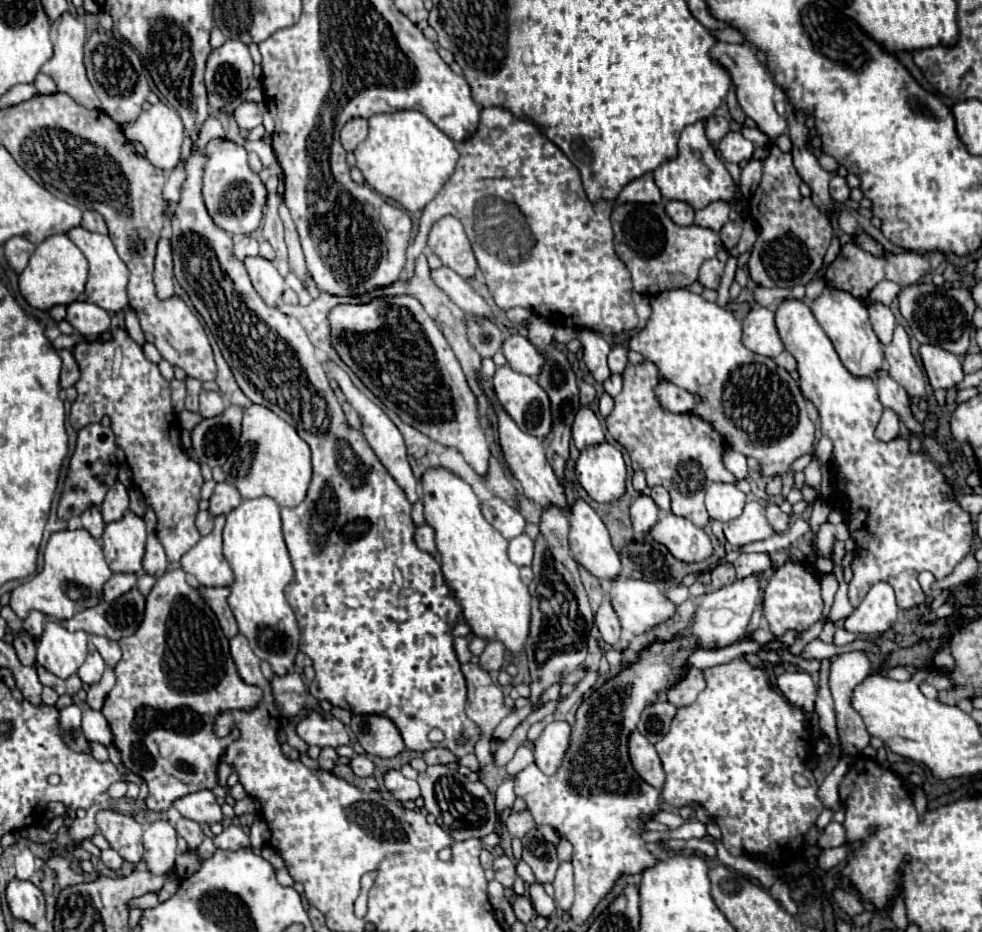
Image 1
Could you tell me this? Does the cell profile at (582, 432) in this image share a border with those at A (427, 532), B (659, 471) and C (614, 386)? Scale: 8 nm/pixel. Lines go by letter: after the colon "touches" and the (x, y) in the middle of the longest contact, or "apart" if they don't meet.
A: apart
B: touches (605, 429)
C: apart

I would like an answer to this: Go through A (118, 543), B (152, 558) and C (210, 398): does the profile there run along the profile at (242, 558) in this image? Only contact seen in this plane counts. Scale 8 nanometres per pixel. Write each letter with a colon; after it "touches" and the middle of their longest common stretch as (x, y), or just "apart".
A: apart
B: apart
C: apart

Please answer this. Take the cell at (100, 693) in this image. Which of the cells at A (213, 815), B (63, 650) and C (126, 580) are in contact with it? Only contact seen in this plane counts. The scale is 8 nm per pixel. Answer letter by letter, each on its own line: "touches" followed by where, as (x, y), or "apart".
A: apart
B: apart
C: apart

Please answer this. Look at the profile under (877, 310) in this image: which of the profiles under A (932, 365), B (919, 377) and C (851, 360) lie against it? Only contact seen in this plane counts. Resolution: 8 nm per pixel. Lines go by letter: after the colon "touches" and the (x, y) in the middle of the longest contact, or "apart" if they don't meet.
A: apart
B: touches (892, 335)
C: touches (871, 325)

